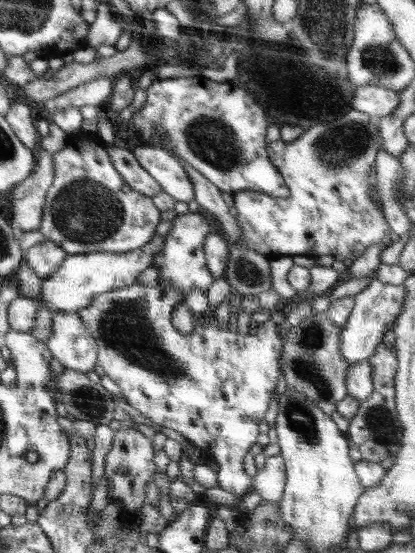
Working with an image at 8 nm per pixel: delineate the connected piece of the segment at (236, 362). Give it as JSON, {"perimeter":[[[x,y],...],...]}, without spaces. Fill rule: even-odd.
{"perimeter":[[[160,279],[157,284],[149,286],[134,283],[105,292],[76,314],[97,343],[97,365],[118,384],[127,403],[153,423],[176,430],[194,446],[205,448],[205,452],[213,454],[219,468],[218,487],[243,497],[252,486],[252,477],[243,469],[243,458],[258,442],[259,420],[263,420],[269,409],[279,378],[283,343],[279,339],[278,325],[272,321],[263,322],[255,336],[242,336],[229,328],[219,328],[215,314],[209,319],[209,324],[204,323],[203,316],[196,315],[193,332],[181,333],[173,327],[172,312],[175,306],[183,303],[183,291],[177,291],[173,281]]]}

